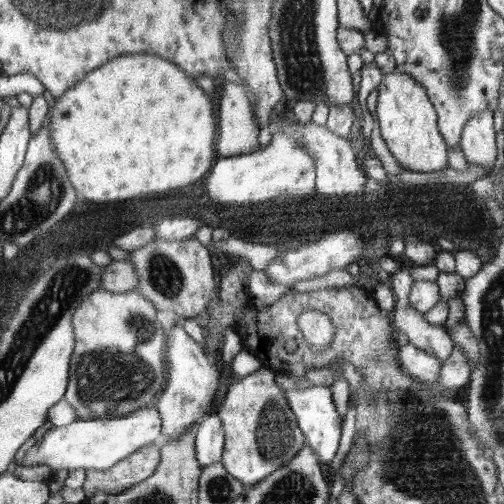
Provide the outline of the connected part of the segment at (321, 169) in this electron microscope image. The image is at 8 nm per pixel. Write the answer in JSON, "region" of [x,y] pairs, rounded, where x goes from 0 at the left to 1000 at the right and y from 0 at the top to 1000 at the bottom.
{"region":[[[554,238],[550,246],[538,246],[538,258],[546,266],[569,266],[577,274],[589,274],[605,298],[621,310],[621,325],[625,325],[625,385],[645,389],[645,393],[685,393],[685,389],[716,389],[724,381],[724,345],[708,337],[708,321],[704,321],[704,302],[696,302],[696,282],[685,274],[673,274],[665,266],[657,266],[645,250],[609,242],[601,246],[585,246],[585,242],[565,242]]]}

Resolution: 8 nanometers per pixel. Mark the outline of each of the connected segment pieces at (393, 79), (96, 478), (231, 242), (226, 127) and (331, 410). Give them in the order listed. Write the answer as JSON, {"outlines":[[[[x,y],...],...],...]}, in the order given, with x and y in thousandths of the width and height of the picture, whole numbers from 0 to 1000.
{"outlines":[[[[760,143],[760,159],[752,167],[752,190],[744,210],[752,258],[760,270],[760,282],[768,286],[768,298],[780,306],[780,313],[792,321],[796,337],[804,341],[839,341],[859,345],[871,337],[887,337],[887,302],[883,286],[863,254],[863,210],[843,190],[843,175],[815,155],[804,143]]],[[[292,889],[276,893],[276,901],[260,901],[260,909],[244,909],[244,917],[220,925],[216,933],[173,933],[169,937],[169,988],[181,988],[192,976],[204,980],[236,980],[288,956],[312,933],[319,917],[319,893]]],[[[454,468],[454,476],[442,476],[442,480],[419,480],[419,488],[427,500],[442,500],[454,512],[486,512],[494,520],[494,528],[502,532],[502,540],[526,536],[534,528],[534,520],[542,512],[558,508],[558,500],[562,500],[550,488],[482,480],[482,476],[462,472],[462,468]]],[[[446,163],[438,171],[435,210],[431,210],[435,266],[427,298],[438,313],[482,310],[514,298],[510,290],[510,250],[502,250],[490,190],[474,167]]],[[[613,766],[613,770],[593,770],[593,774],[562,774],[562,782],[569,786],[569,798],[585,821],[585,829],[593,833],[593,853],[601,853],[601,861],[609,865],[609,885],[617,885],[617,893],[625,897],[625,905],[633,905],[633,913],[641,917],[657,917],[673,893],[677,881],[677,861],[681,861],[681,833],[677,821],[661,798],[661,778],[649,766]]]]}

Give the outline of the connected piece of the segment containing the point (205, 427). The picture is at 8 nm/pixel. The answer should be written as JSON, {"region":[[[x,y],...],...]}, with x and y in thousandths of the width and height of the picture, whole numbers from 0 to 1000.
{"region":[[[415,821],[395,837],[387,869],[387,909],[395,913],[399,929],[438,917],[442,885],[446,885],[446,857],[438,829],[431,821]]]}

